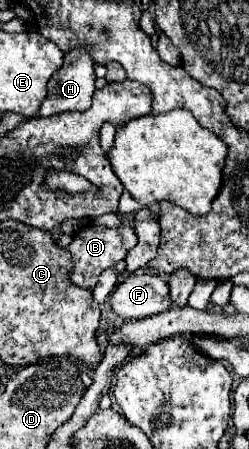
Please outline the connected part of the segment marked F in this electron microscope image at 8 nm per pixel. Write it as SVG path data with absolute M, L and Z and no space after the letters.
M128 274L108 296L110 308L124 320L140 320L172 308L168 284L160 276Z

